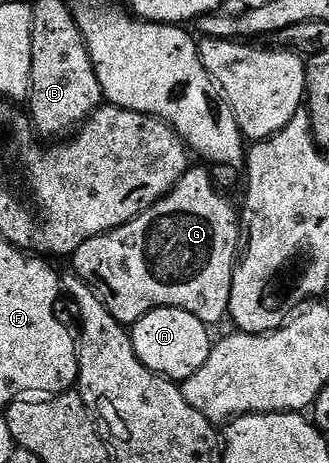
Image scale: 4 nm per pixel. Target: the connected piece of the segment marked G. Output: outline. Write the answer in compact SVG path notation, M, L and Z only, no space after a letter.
M191 166L190 170L184 173L184 177L180 177L180 181L168 194L162 196L161 199L155 201L146 211L142 211L132 221L128 221L124 225L120 225L115 231L104 233L100 237L92 237L92 241L84 241L84 245L80 245L80 249L76 249L72 256L73 274L79 275L96 293L96 297L100 297L102 304L108 309L108 313L112 313L112 317L116 317L116 321L120 321L123 325L133 325L138 322L140 317L144 317L152 309L160 309L161 307L175 307L176 309L184 309L188 313L192 313L201 323L207 325L215 325L223 318L224 320L230 314L230 298L232 297L232 277L234 269L238 265L240 258L240 211L233 207L220 192L214 188L214 183L210 180L210 175L205 171L205 166Z

